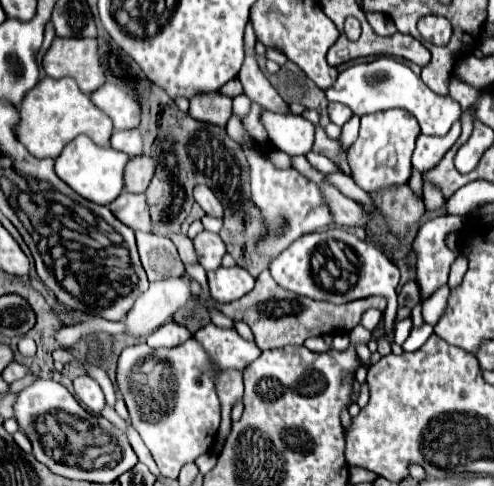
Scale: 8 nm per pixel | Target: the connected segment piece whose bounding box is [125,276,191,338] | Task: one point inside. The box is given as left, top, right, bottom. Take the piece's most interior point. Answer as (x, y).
(153, 308)

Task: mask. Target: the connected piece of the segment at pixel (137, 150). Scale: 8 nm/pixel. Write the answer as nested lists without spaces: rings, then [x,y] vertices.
[[[121,130],[113,132],[111,136],[111,148],[125,152],[129,158],[141,154],[141,136],[137,130]]]

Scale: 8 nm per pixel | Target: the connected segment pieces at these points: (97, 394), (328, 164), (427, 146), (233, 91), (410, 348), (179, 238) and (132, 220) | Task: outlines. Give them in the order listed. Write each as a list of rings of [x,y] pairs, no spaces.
[[[81,374],[73,380],[73,386],[75,386],[75,394],[77,394],[79,402],[87,408],[87,412],[99,414],[105,404],[105,396],[103,396],[103,390],[97,384],[97,380],[93,380],[89,374]]]
[[[309,152],[305,158],[309,160],[309,164],[311,164],[313,168],[317,168],[317,170],[319,170],[319,172],[323,172],[323,174],[337,172],[335,162],[333,162],[333,160],[329,160],[327,156],[319,156],[319,154],[315,154],[315,152]]]
[[[457,120],[451,126],[451,132],[447,136],[437,138],[437,136],[419,136],[417,138],[417,148],[413,152],[413,168],[419,172],[427,172],[439,164],[439,160],[445,156],[445,152],[455,144],[461,132],[461,122]]]
[[[235,78],[235,80],[227,82],[223,88],[219,88],[219,94],[221,94],[221,96],[227,96],[227,98],[235,98],[235,96],[243,94],[243,86],[241,86],[239,80]]]
[[[423,322],[423,326],[411,330],[409,338],[403,342],[403,350],[405,350],[405,352],[415,352],[415,350],[419,350],[419,348],[427,342],[427,338],[429,338],[431,334],[433,334],[433,326],[429,326],[429,324]]]
[[[177,234],[177,236],[169,236],[169,238],[175,242],[175,246],[177,246],[177,250],[179,250],[179,256],[181,256],[181,260],[183,260],[185,264],[197,264],[197,254],[195,254],[193,242],[191,242],[187,236]]]
[[[123,192],[111,204],[107,204],[107,208],[131,230],[151,232],[151,218],[147,214],[147,204],[143,194]]]

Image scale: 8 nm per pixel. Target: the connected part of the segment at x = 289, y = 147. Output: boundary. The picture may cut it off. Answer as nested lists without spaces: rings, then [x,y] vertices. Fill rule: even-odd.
[[[263,110],[261,122],[267,130],[269,140],[275,148],[287,154],[307,154],[313,146],[313,124],[301,116],[277,116],[275,112]]]

